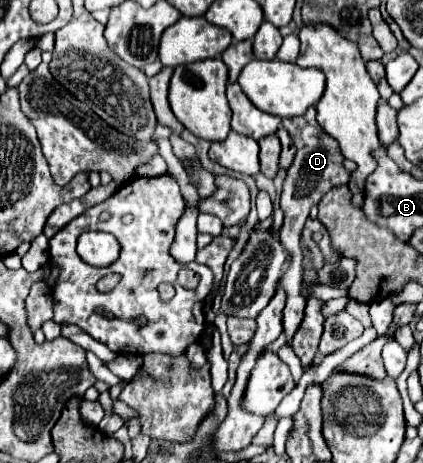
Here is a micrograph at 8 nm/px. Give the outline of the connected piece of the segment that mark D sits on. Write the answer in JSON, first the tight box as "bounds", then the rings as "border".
{"bounds":[281,107,349,345],"border":[[[309,107],[305,115],[299,117],[285,117],[283,119],[283,127],[289,131],[295,147],[297,147],[297,155],[293,159],[293,165],[287,171],[285,183],[283,183],[283,193],[281,193],[281,211],[285,215],[283,219],[283,227],[281,227],[281,243],[289,253],[289,263],[283,271],[281,277],[281,285],[287,291],[287,307],[283,309],[283,333],[287,337],[287,345],[291,345],[291,335],[295,335],[295,331],[299,331],[299,323],[303,321],[303,303],[307,303],[301,297],[301,277],[303,277],[303,253],[299,247],[299,239],[301,239],[301,229],[309,217],[309,211],[313,205],[317,205],[321,201],[321,197],[331,191],[333,187],[339,185],[347,185],[349,183],[349,171],[343,167],[343,153],[337,145],[337,141],[327,135],[317,119],[315,119],[315,107]]]}

